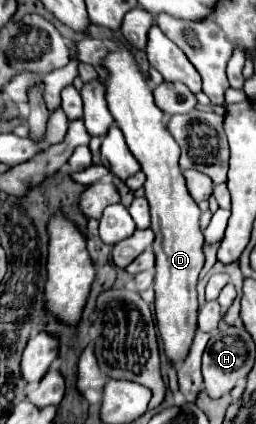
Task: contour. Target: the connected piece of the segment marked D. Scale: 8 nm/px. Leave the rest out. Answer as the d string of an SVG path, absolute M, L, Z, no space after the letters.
M110 39L108 57L102 59L100 65L104 65L108 71L108 79L102 81L102 85L106 87L108 109L114 115L118 127L126 137L126 143L132 155L138 159L146 175L144 191L146 191L146 199L150 203L150 215L152 215L150 229L156 233L156 239L152 243L152 249L156 255L156 275L154 275L156 327L162 337L164 353L168 361L172 365L178 365L188 357L192 339L198 329L196 283L206 261L202 253L204 235L198 223L202 211L198 209L194 199L190 199L182 169L178 167L180 147L168 133L164 123L164 113L156 107L152 97L152 87L146 83L144 73L134 61L134 55L128 49L128 45L124 45L120 39Z

